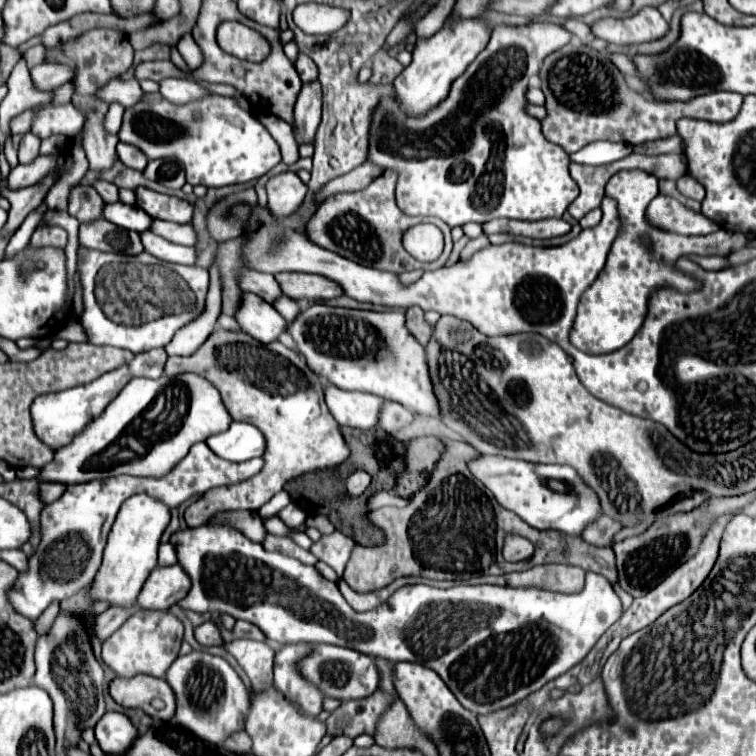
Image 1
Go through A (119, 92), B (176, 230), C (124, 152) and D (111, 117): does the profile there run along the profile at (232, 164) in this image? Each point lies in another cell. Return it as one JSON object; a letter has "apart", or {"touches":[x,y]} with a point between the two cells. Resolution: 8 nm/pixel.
{"A":{"touches":[136,102]},"B":"apart","C":{"touches":[136,147]},"D":{"touches":[121,121]}}

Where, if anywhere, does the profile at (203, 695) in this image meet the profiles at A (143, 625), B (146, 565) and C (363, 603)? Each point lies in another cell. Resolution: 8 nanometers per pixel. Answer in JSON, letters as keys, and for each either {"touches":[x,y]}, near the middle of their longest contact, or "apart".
{"A":{"touches":[169,667]},"B":"apart","C":"apart"}

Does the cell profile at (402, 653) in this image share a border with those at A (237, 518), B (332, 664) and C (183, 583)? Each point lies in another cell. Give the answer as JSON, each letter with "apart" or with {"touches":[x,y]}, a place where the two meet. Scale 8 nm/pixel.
{"A":{"touches":[239,530]},"B":{"touches":[347,647]},"C":{"touches":[189,578]}}

